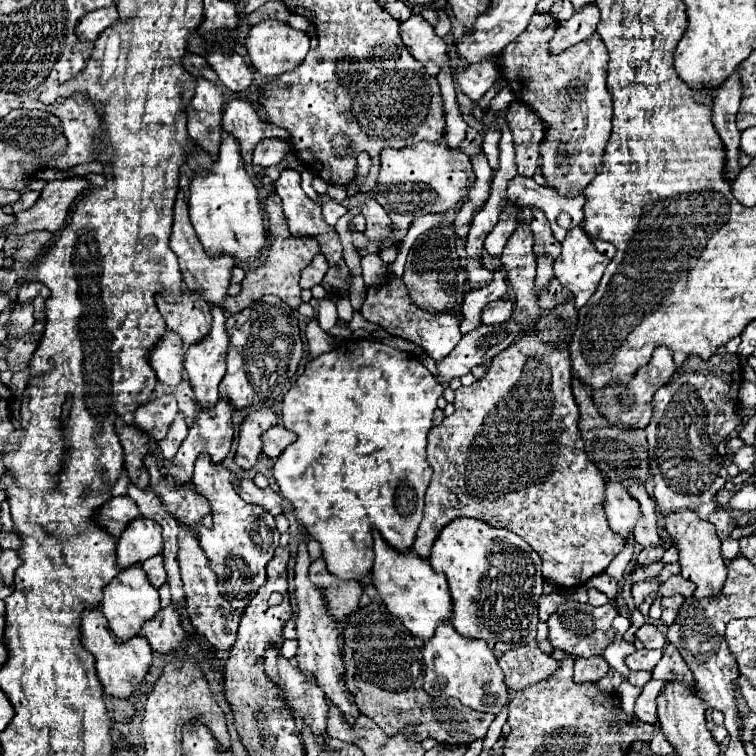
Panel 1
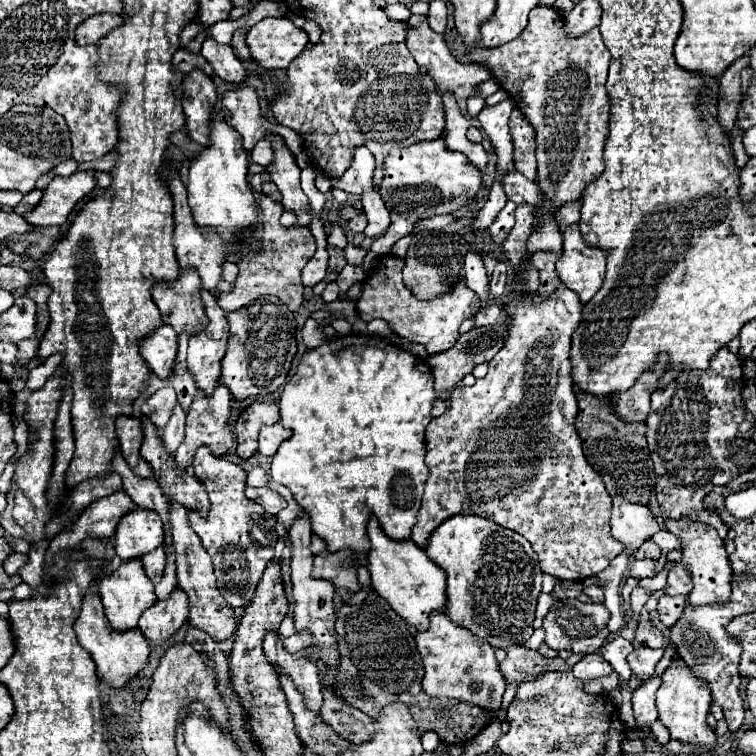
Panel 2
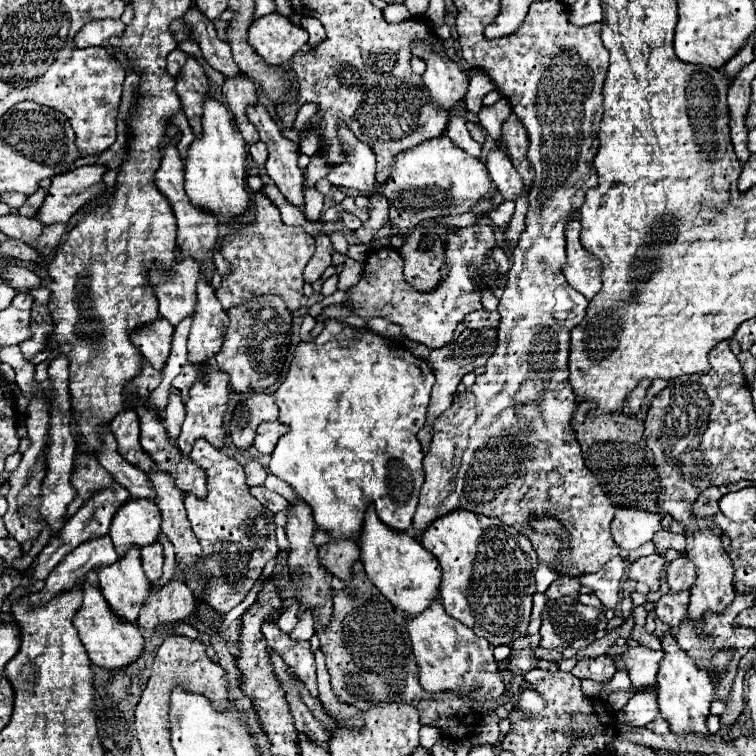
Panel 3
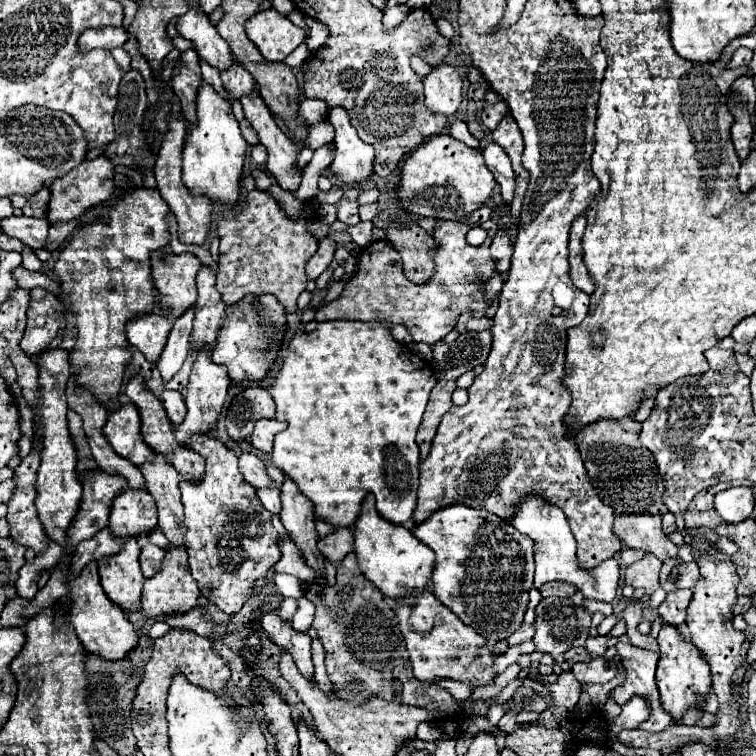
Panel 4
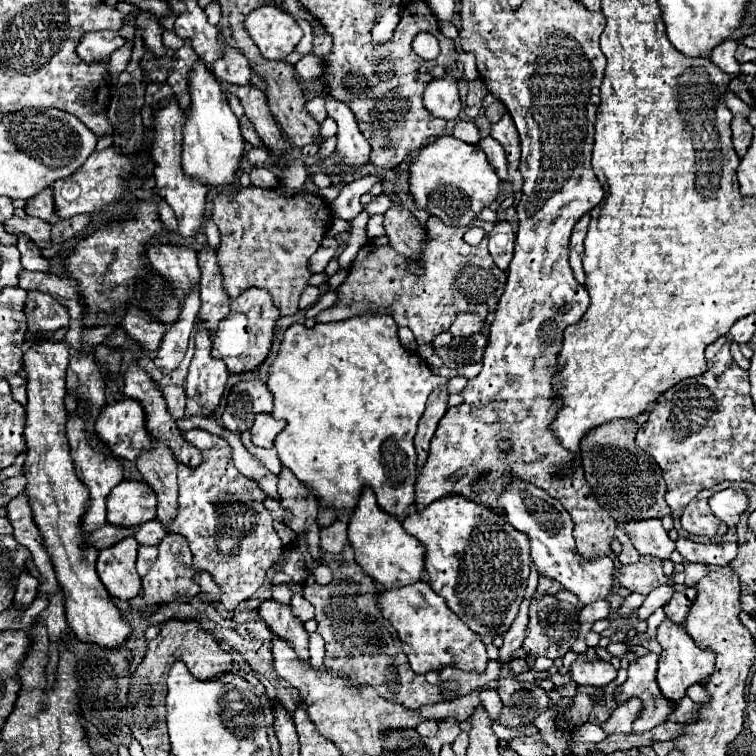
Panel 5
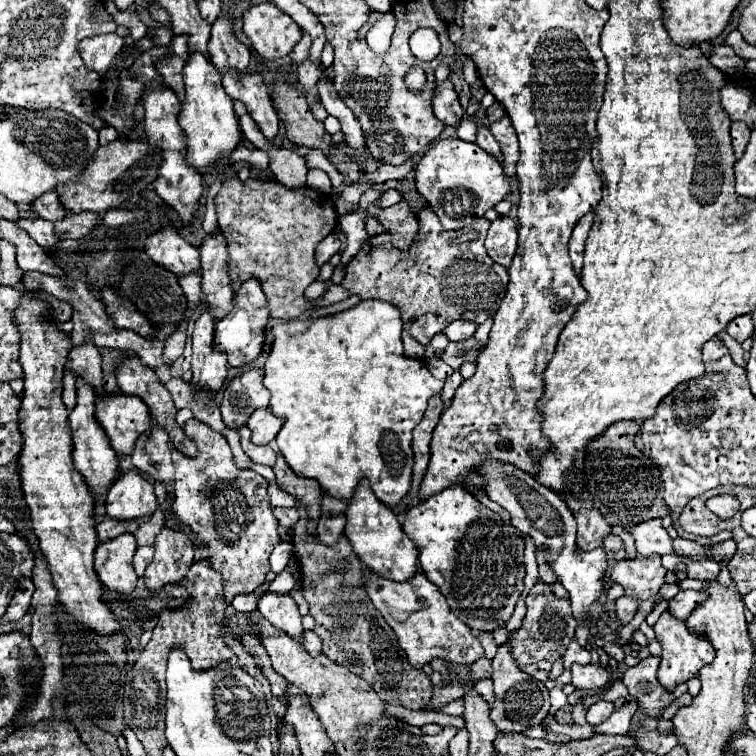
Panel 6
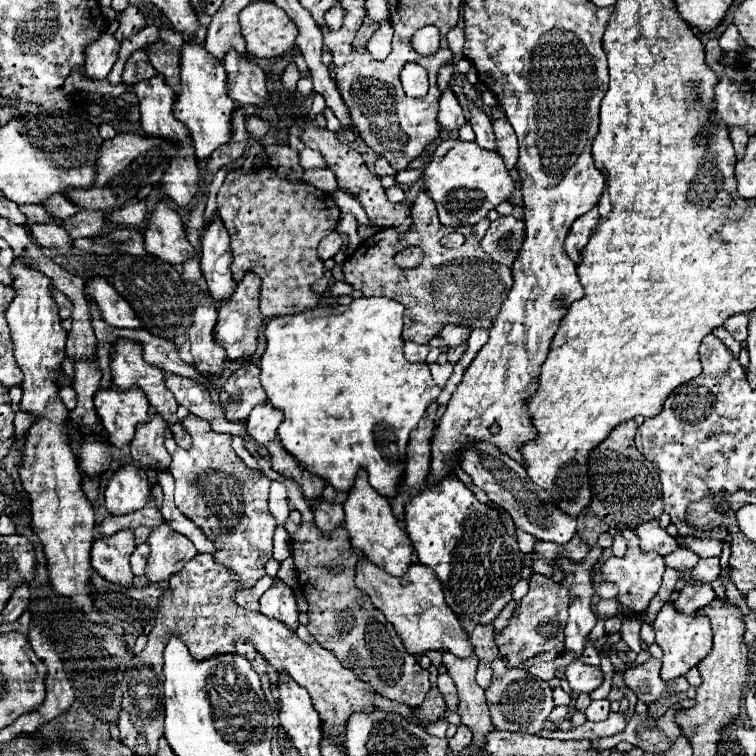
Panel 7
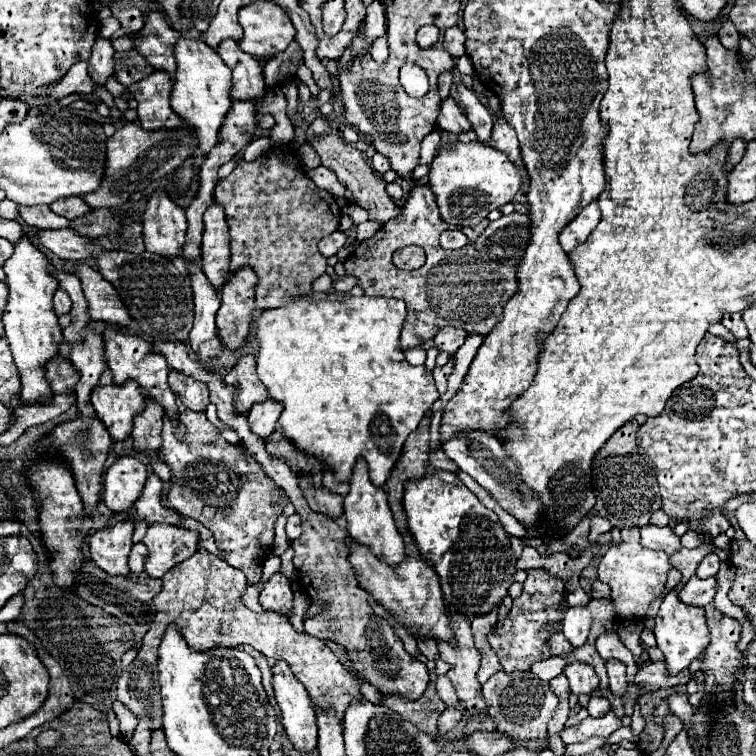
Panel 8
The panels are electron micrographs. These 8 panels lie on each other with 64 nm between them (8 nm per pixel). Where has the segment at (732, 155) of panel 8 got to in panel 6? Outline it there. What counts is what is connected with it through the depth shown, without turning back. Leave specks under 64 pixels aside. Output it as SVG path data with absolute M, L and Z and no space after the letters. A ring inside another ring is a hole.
M732 122L730 134L732 134L732 146L734 146L734 152L736 152L736 158L742 158L744 148L746 148L746 144L750 140L750 128L748 128L748 124L744 124L744 122Z

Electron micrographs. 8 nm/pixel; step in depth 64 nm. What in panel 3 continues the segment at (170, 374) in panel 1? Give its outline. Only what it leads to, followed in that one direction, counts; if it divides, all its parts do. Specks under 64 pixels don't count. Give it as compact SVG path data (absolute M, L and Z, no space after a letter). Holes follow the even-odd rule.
M158 318L154 324L148 324L148 328L138 328L136 332L132 332L132 344L156 370L162 370L170 354L172 334L174 326L170 326L168 320Z

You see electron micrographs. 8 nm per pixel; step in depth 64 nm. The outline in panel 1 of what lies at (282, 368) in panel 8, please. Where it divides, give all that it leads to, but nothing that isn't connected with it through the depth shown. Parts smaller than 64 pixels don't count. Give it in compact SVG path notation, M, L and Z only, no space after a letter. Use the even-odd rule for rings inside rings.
M354 340L354 342L346 342L340 348L334 348L332 352L322 354L320 358L316 358L314 362L308 362L306 370L302 376L296 376L296 384L290 388L290 392L284 396L282 402L282 424L292 430L298 438L294 444L290 444L282 456L276 460L274 464L274 480L282 492L282 496L292 504L294 516L298 520L298 524L320 544L322 548L322 558L326 562L326 570L330 574L334 574L340 580L356 580L360 584L364 584L364 580L368 578L372 582L372 564L374 564L374 538L372 532L378 530L382 534L382 538L386 540L388 546L392 546L396 552L408 552L414 546L416 540L416 532L418 526L422 522L422 510L424 510L424 494L426 488L430 484L432 478L432 468L426 462L426 444L428 444L428 432L432 428L432 416L436 410L436 400L442 396L444 386L436 382L436 378L420 364L412 364L410 354L390 348L378 340Z

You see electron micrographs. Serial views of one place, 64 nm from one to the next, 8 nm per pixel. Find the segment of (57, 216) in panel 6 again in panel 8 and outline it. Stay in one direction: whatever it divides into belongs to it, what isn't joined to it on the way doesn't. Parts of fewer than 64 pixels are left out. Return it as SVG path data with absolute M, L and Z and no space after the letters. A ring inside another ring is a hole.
M62 198L62 200L56 200L56 202L52 202L50 210L56 212L58 216L68 218L68 220L72 220L76 216L84 216L84 212L90 212L88 204L84 204L82 198Z

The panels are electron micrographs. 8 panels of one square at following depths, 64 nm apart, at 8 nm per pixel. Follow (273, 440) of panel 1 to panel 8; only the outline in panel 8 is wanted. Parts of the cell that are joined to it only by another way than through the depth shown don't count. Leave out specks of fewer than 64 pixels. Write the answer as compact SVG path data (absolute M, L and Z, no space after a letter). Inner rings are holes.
M266 400L266 402L254 404L250 414L248 414L250 430L256 436L260 436L262 440L266 440L276 430L276 422L280 418L280 412L282 412L282 408L274 400Z

